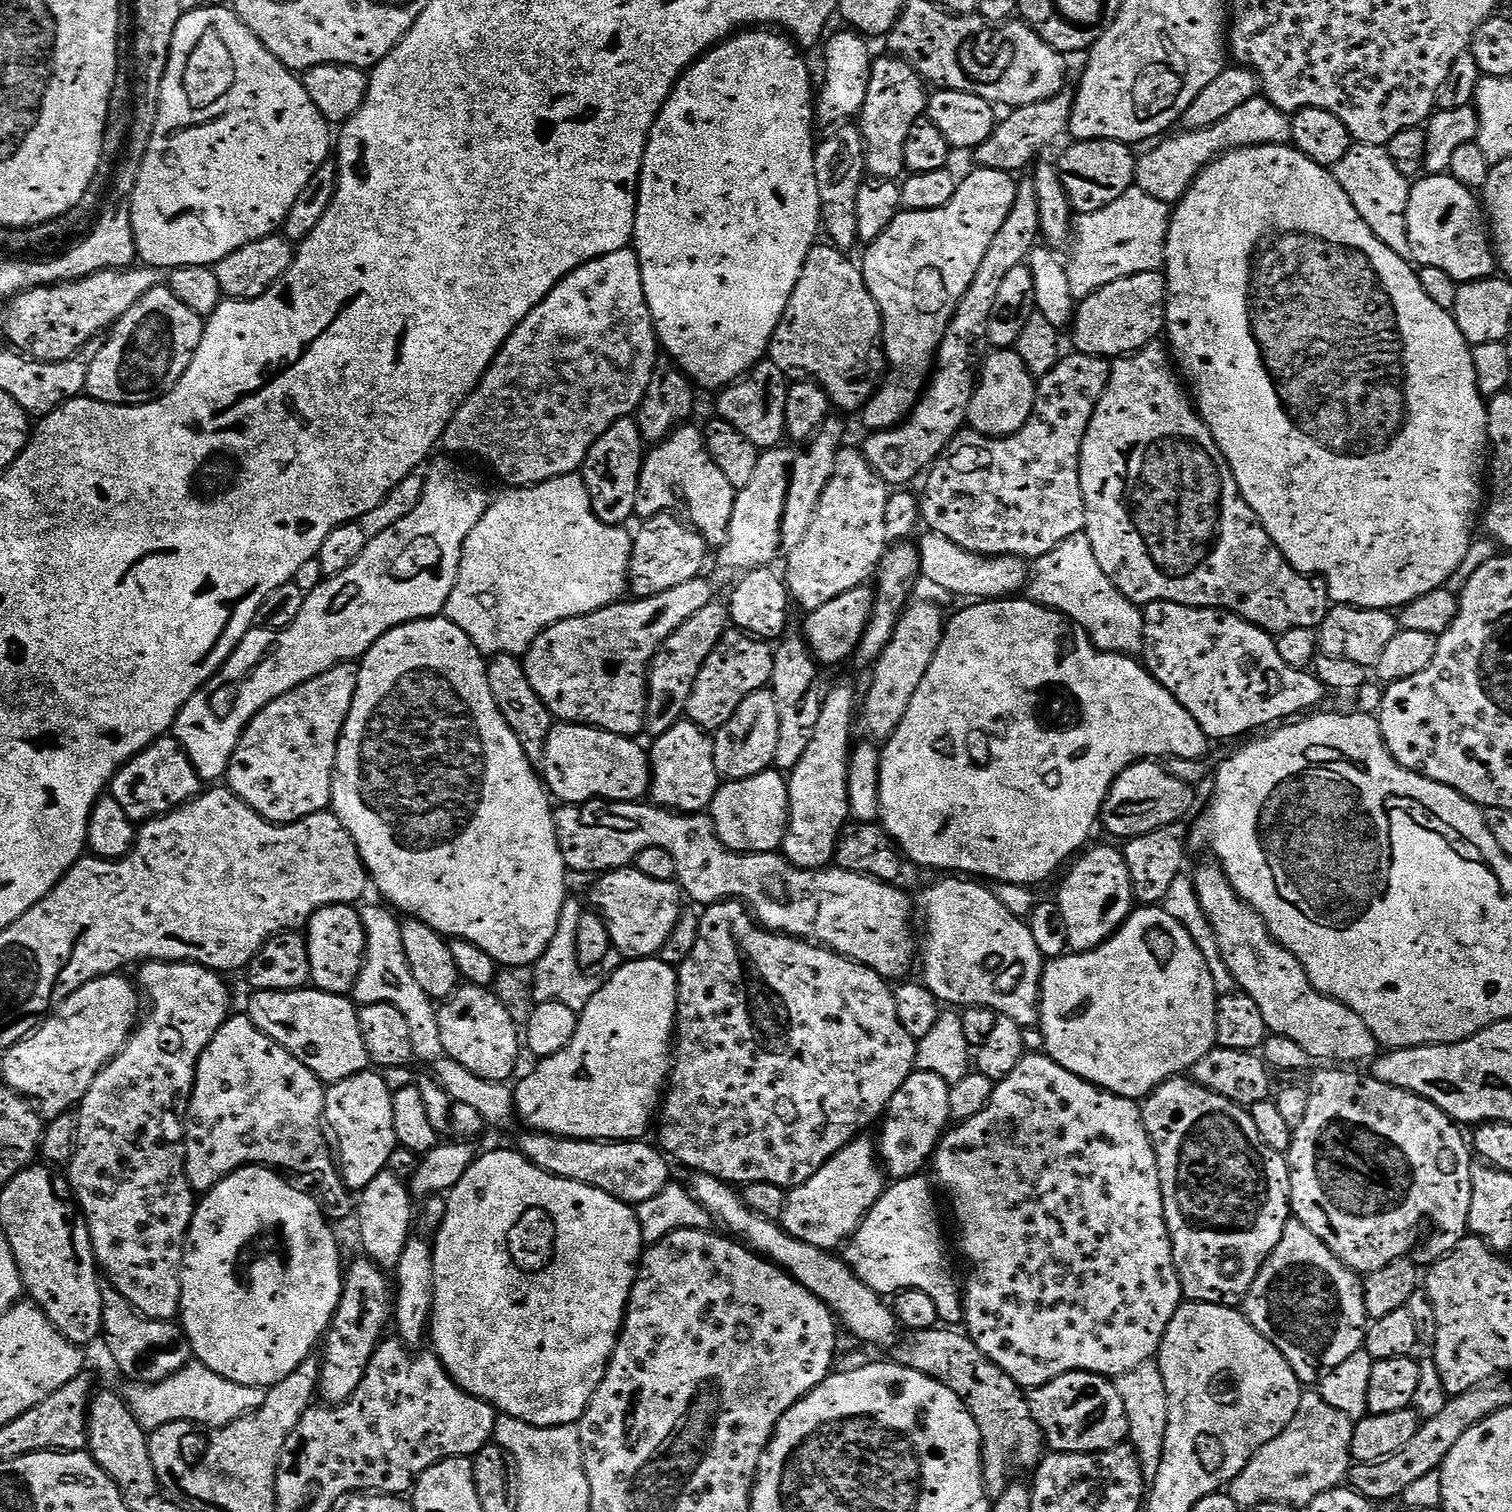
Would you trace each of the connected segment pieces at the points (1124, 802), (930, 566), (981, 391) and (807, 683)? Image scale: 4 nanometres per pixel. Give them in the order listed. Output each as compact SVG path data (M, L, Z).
M1155 759L1139 760L1136 764L1131 764L1126 770L1122 770L1116 780L1112 781L1111 790L1108 791L1107 798L1104 799L1103 810L1101 812L1101 825L1105 826L1108 833L1129 840L1140 837L1142 834L1152 833L1162 826L1177 824L1183 821L1184 816L1191 810L1194 804L1195 787L1181 779L1174 778L1168 773L1167 767Z
M925 531L924 537L918 540L920 550L920 571L923 579L929 580L936 588L941 588L944 592L949 592L952 596L972 596L968 598L979 598L984 602L996 602L1001 598L1012 598L1017 595L1016 592L1025 587L1030 579L1030 564L1022 556L980 556L977 552L968 552L962 546L950 542L937 532Z
M992 350L987 353L978 373L978 383L968 407L967 427L983 436L1009 436L1026 422L1036 401L1037 381L1026 370L1026 362L1014 350Z
M785 635L775 645L772 654L774 670L770 681L774 702L778 702L778 750L775 767L785 774L798 766L806 746L810 746L810 737L814 735L814 725L818 722L818 714L822 714L824 701L824 692L820 688L821 665L812 657L803 635L792 635Z

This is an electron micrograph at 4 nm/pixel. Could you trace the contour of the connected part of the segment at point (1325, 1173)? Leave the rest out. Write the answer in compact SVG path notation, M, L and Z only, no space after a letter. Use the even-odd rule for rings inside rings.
M1328 1066L1325 1072L1320 1072L1313 1078L1312 1084L1310 1083L1310 1091L1308 1093L1308 1105L1306 1106L1306 1118L1302 1118L1302 1126L1298 1126L1292 1133L1292 1144L1288 1147L1286 1153L1286 1159L1288 1161L1288 1169L1290 1170L1290 1202L1292 1203L1292 1216L1298 1222L1302 1222L1302 1226L1306 1226L1306 1230L1310 1230L1310 1234L1315 1236L1325 1244L1329 1250L1339 1258L1347 1268L1351 1268L1353 1272L1357 1274L1367 1274L1374 1270L1382 1270L1382 1266L1390 1266L1390 1262L1395 1260L1402 1260L1406 1258L1406 1250L1410 1250L1412 1242L1414 1242L1414 1232L1416 1232L1416 1226L1414 1222L1418 1222L1416 1218L1420 1216L1420 1224L1422 1222L1428 1222L1428 1216L1438 1216L1440 1220L1468 1220L1470 1214L1470 1178L1472 1177L1472 1170L1474 1167L1474 1152L1470 1147L1469 1141L1466 1136L1463 1136L1461 1125L1457 1124L1451 1116L1448 1116L1440 1107L1434 1102L1430 1102L1426 1098L1421 1096L1415 1096L1413 1092L1407 1092L1401 1088L1391 1088L1386 1082L1378 1082L1370 1074L1364 1076L1360 1073L1360 1070L1345 1070L1340 1066Z

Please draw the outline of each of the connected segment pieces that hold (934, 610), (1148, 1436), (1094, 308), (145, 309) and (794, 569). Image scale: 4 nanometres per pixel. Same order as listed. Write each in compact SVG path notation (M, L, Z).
M913 599L904 610L886 650L880 655L874 667L871 669L874 674L874 686L870 686L870 694L862 698L862 716L864 712L864 728L869 732L871 739L876 742L884 742L889 738L895 737L896 728L904 723L906 710L911 708L914 694L920 691L922 678L928 676L930 662L936 660L938 646L944 642L944 629L946 627L946 616L936 604L931 604L928 600Z
M1150 1359L1142 1362L1142 1366L1134 1366L1134 1370L1115 1377L1114 1383L1122 1398L1122 1406L1126 1406L1128 1440L1140 1460L1140 1469L1145 1481L1150 1482L1158 1474L1168 1425L1168 1395L1162 1370L1155 1359Z
M1163 271L1143 272L1130 278L1118 278L1118 282L1110 282L1110 286L1102 286L1094 294L1090 294L1076 306L1074 323L1071 325L1072 340L1076 343L1075 351L1081 356L1103 356L1119 358L1140 352L1157 339L1156 336L1165 331L1168 315L1168 281Z
M167 286L150 290L121 320L107 333L104 345L96 352L96 357L88 364L87 395L103 404L152 404L162 399L172 387L180 382L182 374L190 366L198 346L202 342L205 317L194 314L190 306L185 306Z
M859 447L841 448L840 459L836 461L836 469L826 490L822 490L822 498L810 522L810 530L806 530L806 538L802 538L802 542L798 542L798 546L794 546L794 550L786 557L788 569L783 569L782 575L795 607L797 604L804 608L805 613L813 612L818 610L818 606L826 606L826 602L834 602L834 598L850 590L865 587L875 577L876 567L890 547L886 538L886 502L889 495L889 485L868 465L868 459Z

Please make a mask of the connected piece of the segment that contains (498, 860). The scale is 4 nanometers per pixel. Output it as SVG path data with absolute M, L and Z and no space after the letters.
M433 618L415 620L390 630L378 638L378 642L374 642L372 649L359 661L358 667L358 690L344 723L344 733L340 735L330 808L342 826L346 826L350 838L354 838L371 883L389 900L387 903L397 913L405 912L405 917L426 922L426 926L433 928L439 936L474 942L474 946L486 950L486 954L490 954L497 965L508 970L535 966L558 930L566 899L564 879L570 876L570 872L564 866L562 850L558 846L556 817L550 793L537 769L526 758L522 742L518 742L518 738L514 738L514 730L506 726L506 718L502 718L502 710L498 710L494 694L490 694L484 653L474 646L474 642L470 642L470 638L466 638L466 634L462 634L462 630L458 630L458 626L454 626L454 622L447 618Z

